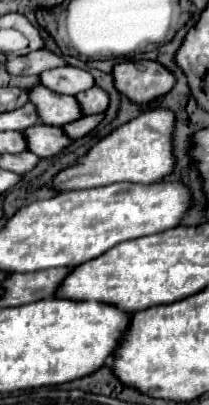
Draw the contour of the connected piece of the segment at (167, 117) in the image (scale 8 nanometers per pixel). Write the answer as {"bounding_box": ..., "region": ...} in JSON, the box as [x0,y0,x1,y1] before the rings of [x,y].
{"bounding_box":[53,107,175,191],"region":[[[157,107],[143,111],[129,123],[115,127],[109,135],[99,139],[75,165],[59,171],[53,177],[55,191],[91,189],[105,187],[119,181],[129,183],[155,183],[173,171],[175,159],[171,153],[171,135],[175,127],[175,117],[171,111]]]}

